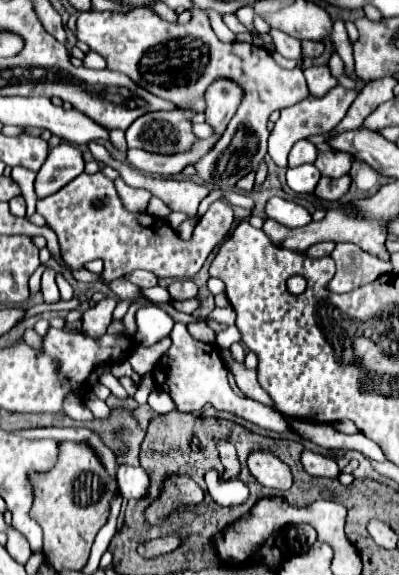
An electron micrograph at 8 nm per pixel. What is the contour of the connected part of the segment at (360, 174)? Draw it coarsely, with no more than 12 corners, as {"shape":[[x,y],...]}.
{"shape":[[355,159],[349,172],[352,186],[364,192],[380,187],[380,174],[360,159]]}

